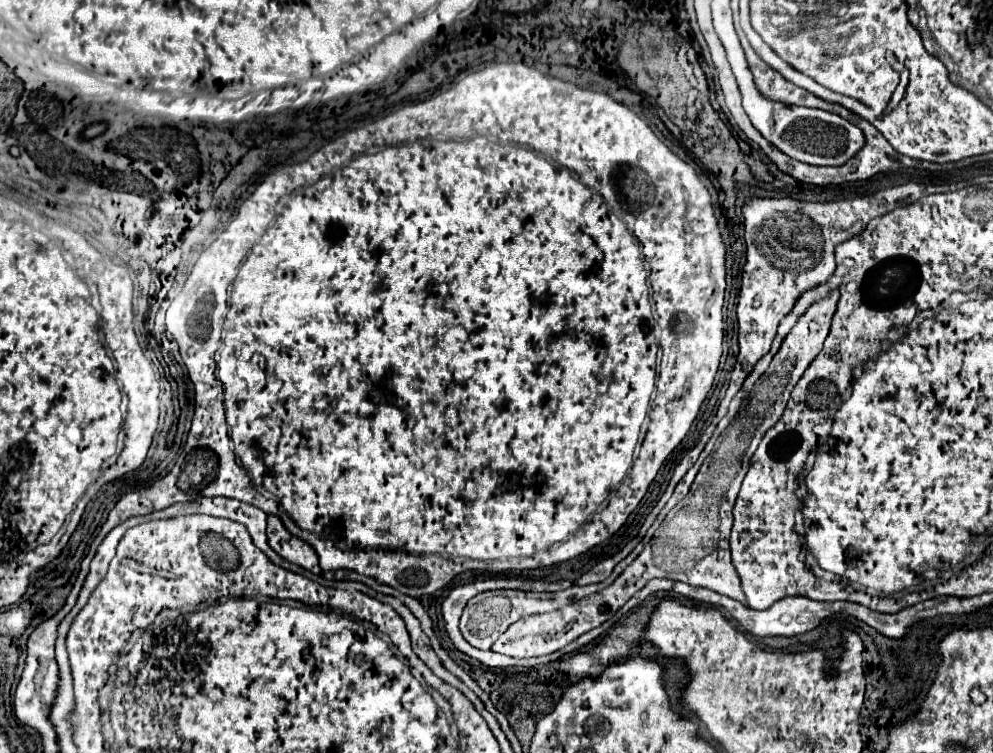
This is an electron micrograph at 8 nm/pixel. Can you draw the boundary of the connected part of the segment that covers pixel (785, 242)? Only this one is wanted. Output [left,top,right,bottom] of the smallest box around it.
[717,182,969,418]

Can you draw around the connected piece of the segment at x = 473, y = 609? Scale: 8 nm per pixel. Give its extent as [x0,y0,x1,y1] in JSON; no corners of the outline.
[461,564,623,650]

